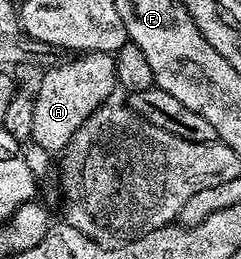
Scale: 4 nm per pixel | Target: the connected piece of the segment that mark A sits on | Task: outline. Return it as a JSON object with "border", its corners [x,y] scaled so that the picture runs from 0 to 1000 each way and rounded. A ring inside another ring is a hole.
{"border":[[[344,201],[274,228],[290,232],[178,274],[166,332],[137,359],[124,541],[158,552],[183,583],[228,595],[274,583],[315,502],[332,502],[332,486],[349,486],[378,440],[461,382],[456,351],[481,340],[473,224],[461,205]]]}

